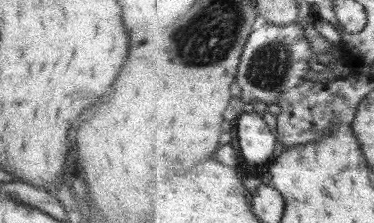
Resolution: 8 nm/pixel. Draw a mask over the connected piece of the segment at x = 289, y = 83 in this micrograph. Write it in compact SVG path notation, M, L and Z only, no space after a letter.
M261 23L250 37L240 65L237 82L242 88L244 102L279 104L285 91L305 83L307 75L311 73L311 59L315 57L313 43L298 24L283 26Z

